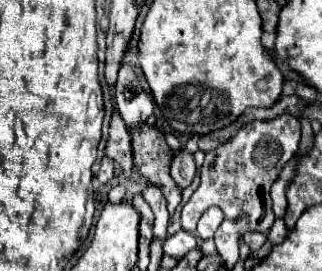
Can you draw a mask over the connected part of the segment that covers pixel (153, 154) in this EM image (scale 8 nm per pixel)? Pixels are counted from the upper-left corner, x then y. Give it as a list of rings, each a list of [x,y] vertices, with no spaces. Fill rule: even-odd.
[[[141,124],[131,134],[131,144],[133,144],[133,160],[137,170],[163,192],[163,196],[167,198],[167,210],[173,216],[177,204],[181,202],[181,188],[169,176],[173,152],[167,146],[165,136],[157,128],[149,128],[147,124]]]

